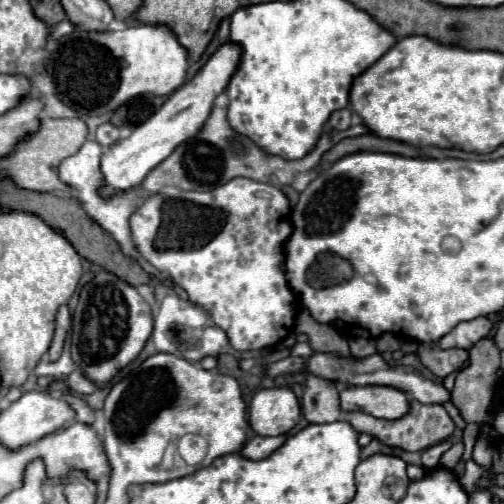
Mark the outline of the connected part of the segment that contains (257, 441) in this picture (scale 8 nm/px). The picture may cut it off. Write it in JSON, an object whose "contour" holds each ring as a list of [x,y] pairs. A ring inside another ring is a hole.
{"contour":[[[280,434],[280,436],[252,436],[246,446],[242,448],[242,456],[246,458],[252,458],[252,460],[260,460],[260,458],[266,458],[270,452],[274,452],[280,444],[284,444],[286,440],[286,434]]]}

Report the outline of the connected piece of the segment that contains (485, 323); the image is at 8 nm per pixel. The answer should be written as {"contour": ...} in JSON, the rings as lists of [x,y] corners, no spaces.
{"contour":[[[476,318],[470,322],[460,322],[452,332],[444,334],[436,344],[440,348],[472,348],[478,340],[482,340],[492,328],[492,322],[488,318]]]}

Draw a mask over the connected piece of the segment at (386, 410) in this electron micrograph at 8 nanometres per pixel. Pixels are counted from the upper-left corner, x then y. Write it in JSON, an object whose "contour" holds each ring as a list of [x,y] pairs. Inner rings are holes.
{"contour":[[[392,386],[344,388],[340,392],[340,404],[344,410],[366,412],[384,420],[398,420],[410,412],[410,400],[406,392]]]}

